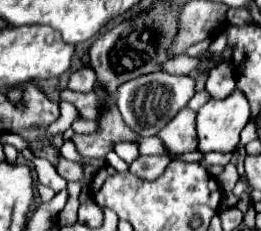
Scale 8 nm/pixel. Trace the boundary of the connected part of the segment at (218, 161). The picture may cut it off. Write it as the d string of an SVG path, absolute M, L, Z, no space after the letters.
M207 153L207 155L203 155L203 159L199 161L199 165L201 167L205 167L205 169L209 169L209 167L213 167L213 165L227 165L231 161L231 153Z

